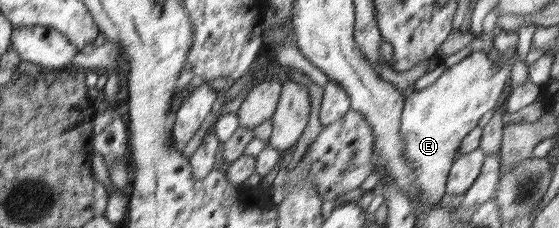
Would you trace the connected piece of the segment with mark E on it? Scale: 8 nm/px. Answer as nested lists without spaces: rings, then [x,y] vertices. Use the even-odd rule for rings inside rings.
[[[515,45],[510,46],[504,52],[500,52],[500,57],[496,63],[485,51],[477,48],[471,54],[463,58],[457,64],[447,69],[429,87],[421,91],[414,91],[407,99],[400,116],[399,134],[404,146],[404,158],[414,162],[415,185],[419,191],[425,194],[423,206],[435,205],[438,198],[445,197],[446,179],[450,171],[451,158],[459,150],[461,140],[477,126],[479,119],[491,108],[496,109],[497,105],[503,100],[509,90],[512,64],[512,56],[516,54]]]

